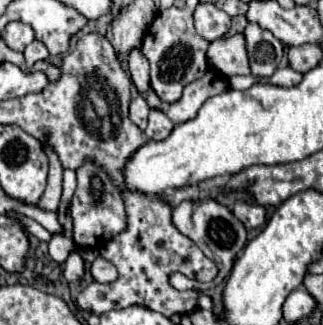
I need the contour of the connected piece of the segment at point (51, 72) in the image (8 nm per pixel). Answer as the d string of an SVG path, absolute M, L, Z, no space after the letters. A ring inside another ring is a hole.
M39 61L39 65L35 65L33 69L23 69L25 73L29 73L29 71L43 71L45 75L47 75L47 79L53 83L57 77L59 77L59 73L61 73L61 67L57 67L57 65L53 65L53 63L49 63L49 61Z

